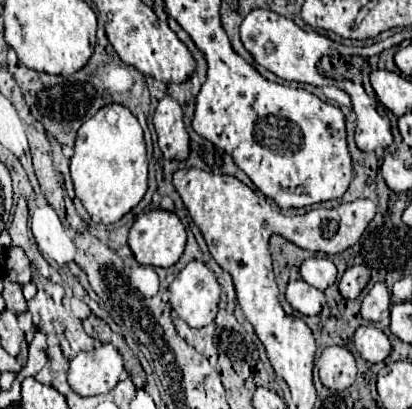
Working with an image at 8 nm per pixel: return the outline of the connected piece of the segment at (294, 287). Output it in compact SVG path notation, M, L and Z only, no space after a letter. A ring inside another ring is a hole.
M291 280L287 286L287 302L305 316L317 316L325 304L325 294L303 280Z

